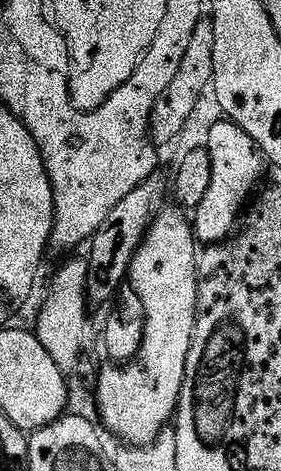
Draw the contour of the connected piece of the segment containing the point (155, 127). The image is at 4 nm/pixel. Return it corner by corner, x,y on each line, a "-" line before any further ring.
203,19
196,31
192,31
192,39
188,43
188,51
180,62
180,71
168,83
168,91
156,99
156,107
152,107
150,116
150,140
155,146
163,147
169,141
174,141
186,129
194,108
202,96
207,96
214,79
214,68
212,67
212,47
216,47
216,35
214,34
214,22
210,19

